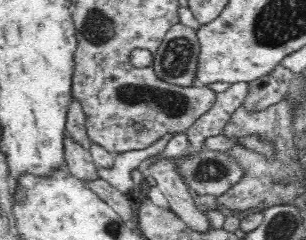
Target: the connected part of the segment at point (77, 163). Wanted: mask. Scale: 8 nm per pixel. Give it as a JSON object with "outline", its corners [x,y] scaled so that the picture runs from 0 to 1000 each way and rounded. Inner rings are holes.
{"outline":[[[225,567],[209,579],[209,654],[235,733],[278,763],[330,746],[301,642]]]}

